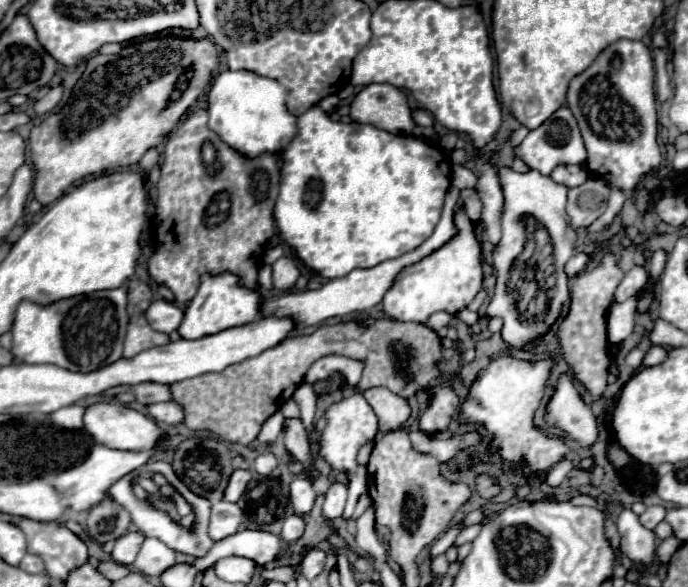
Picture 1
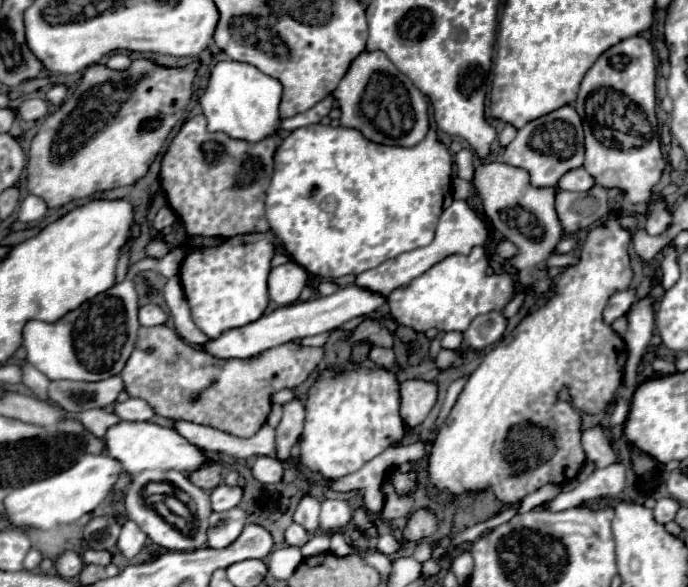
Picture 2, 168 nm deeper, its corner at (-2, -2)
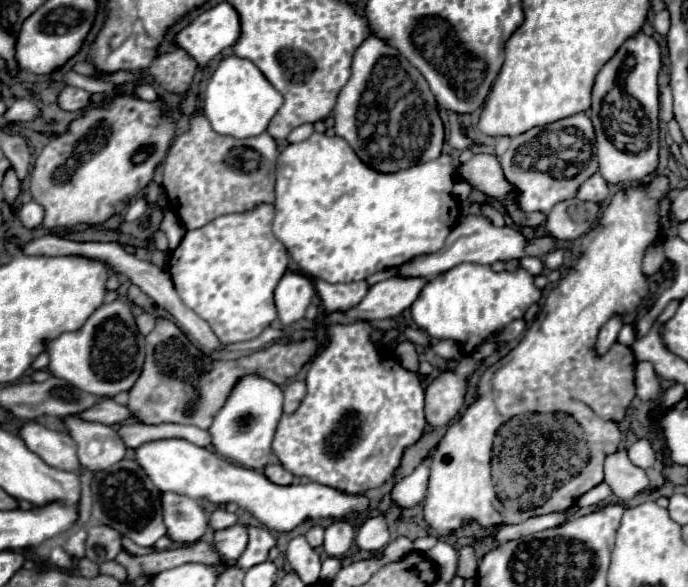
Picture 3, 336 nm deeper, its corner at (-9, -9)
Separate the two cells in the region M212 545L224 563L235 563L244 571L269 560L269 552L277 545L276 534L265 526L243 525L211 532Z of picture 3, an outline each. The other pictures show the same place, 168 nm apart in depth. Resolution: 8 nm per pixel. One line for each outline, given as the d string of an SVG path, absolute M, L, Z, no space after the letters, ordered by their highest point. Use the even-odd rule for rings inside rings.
M237 523L218 532L211 532L212 545L224 563L235 563L244 553L249 542L246 526Z
M246 525L246 530L249 534L247 548L235 562L236 566L244 571L269 560L269 552L277 545L276 534L268 531L265 526Z

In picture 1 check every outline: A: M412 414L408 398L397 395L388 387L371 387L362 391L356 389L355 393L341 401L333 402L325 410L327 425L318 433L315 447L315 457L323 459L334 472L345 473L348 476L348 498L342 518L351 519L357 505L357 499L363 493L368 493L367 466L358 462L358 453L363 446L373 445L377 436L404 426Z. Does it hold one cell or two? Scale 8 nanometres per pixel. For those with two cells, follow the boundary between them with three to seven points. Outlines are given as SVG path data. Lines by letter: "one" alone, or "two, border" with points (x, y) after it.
A: two, border (365, 391), (365, 399), (376, 414), (379, 423), (378, 430), (381, 433)

